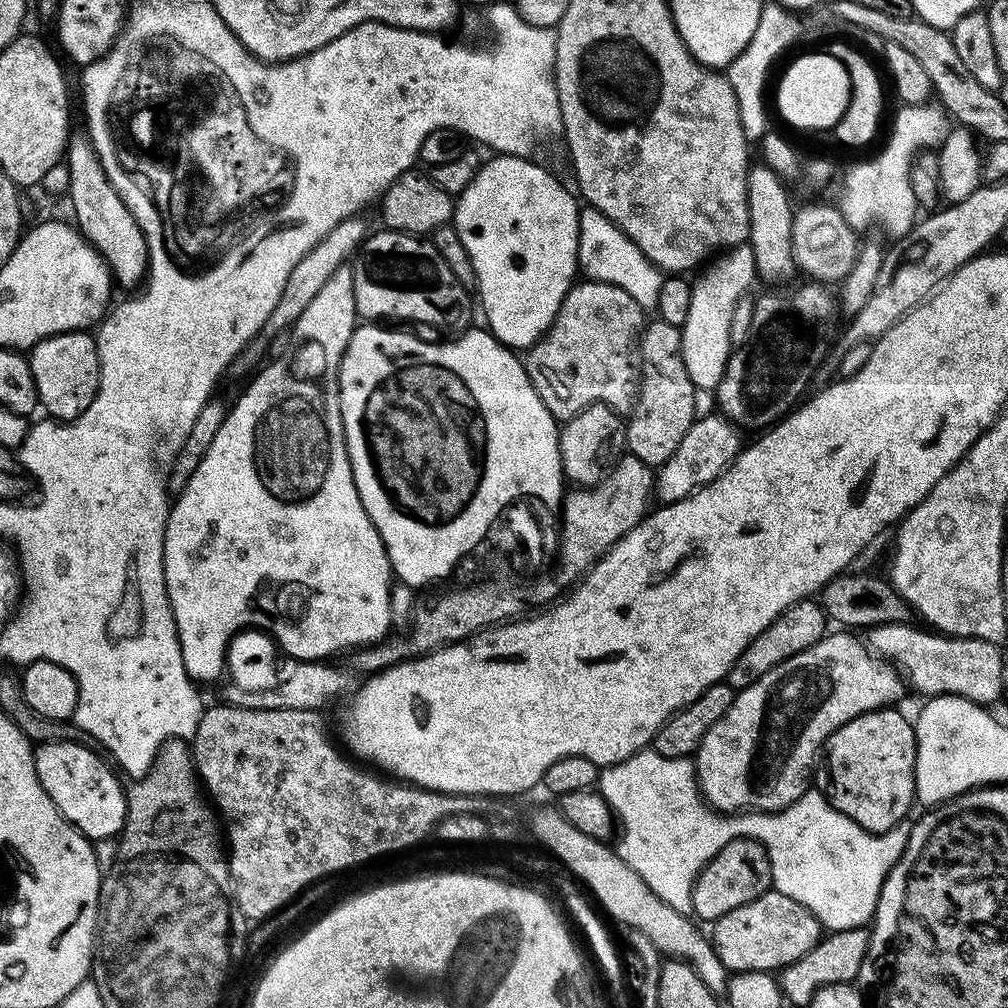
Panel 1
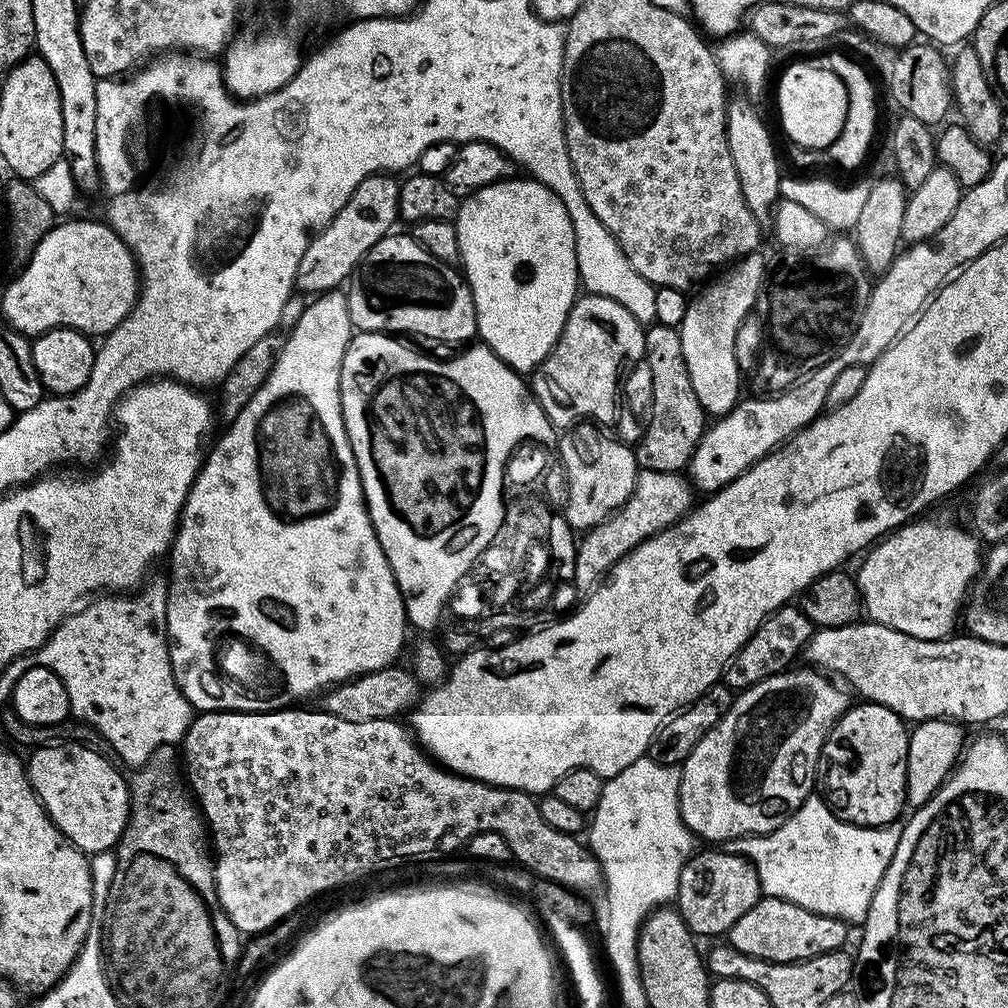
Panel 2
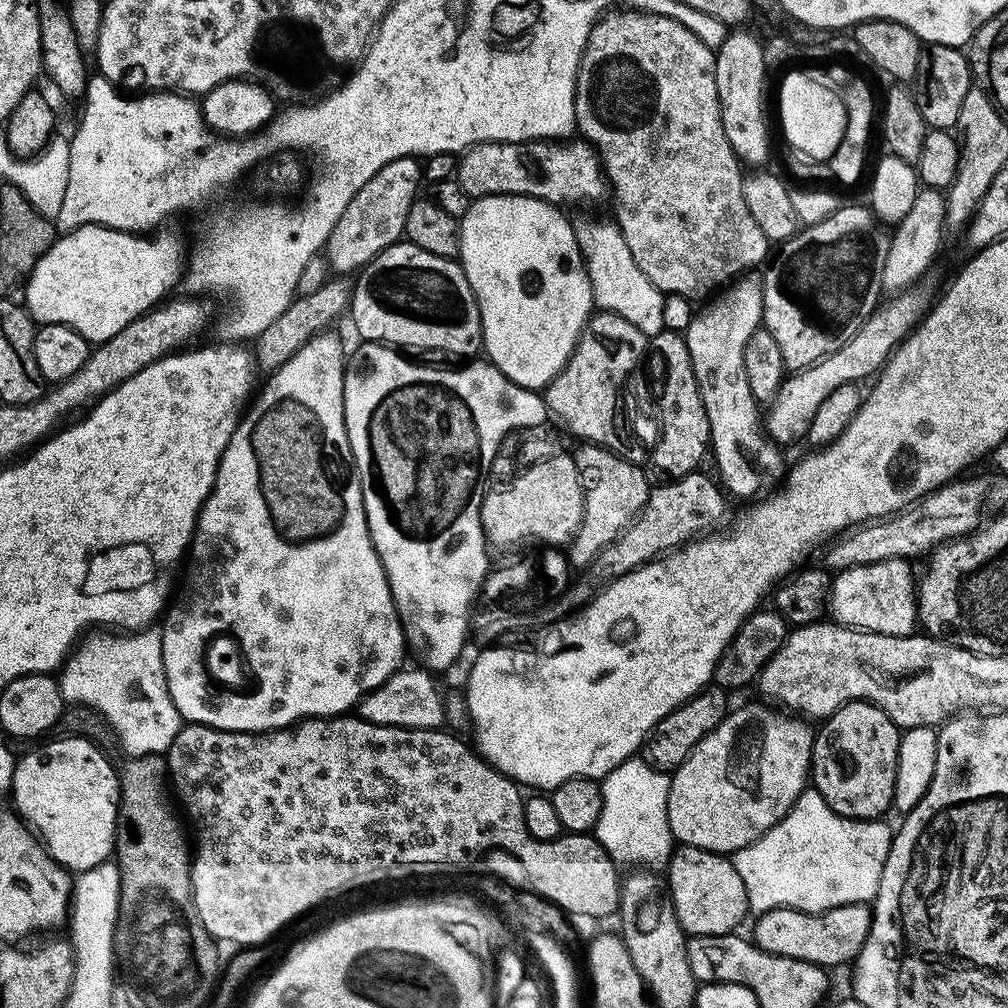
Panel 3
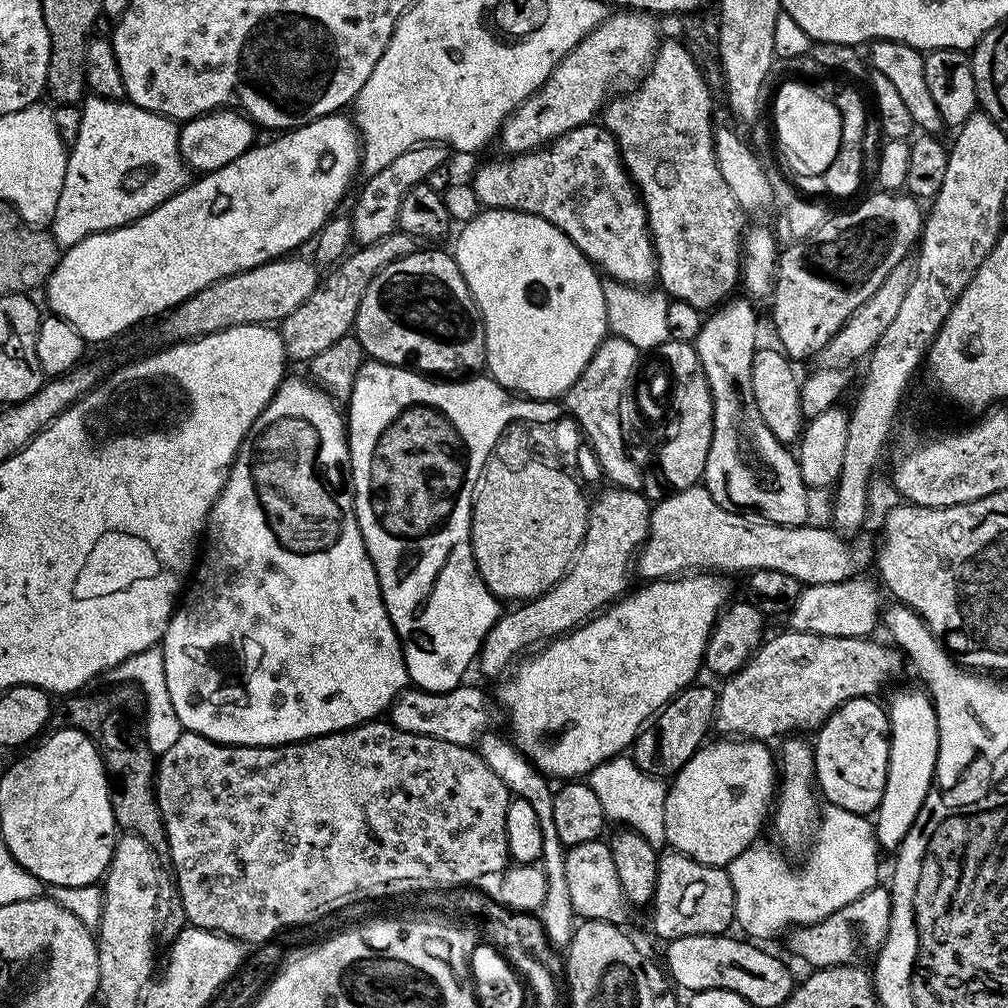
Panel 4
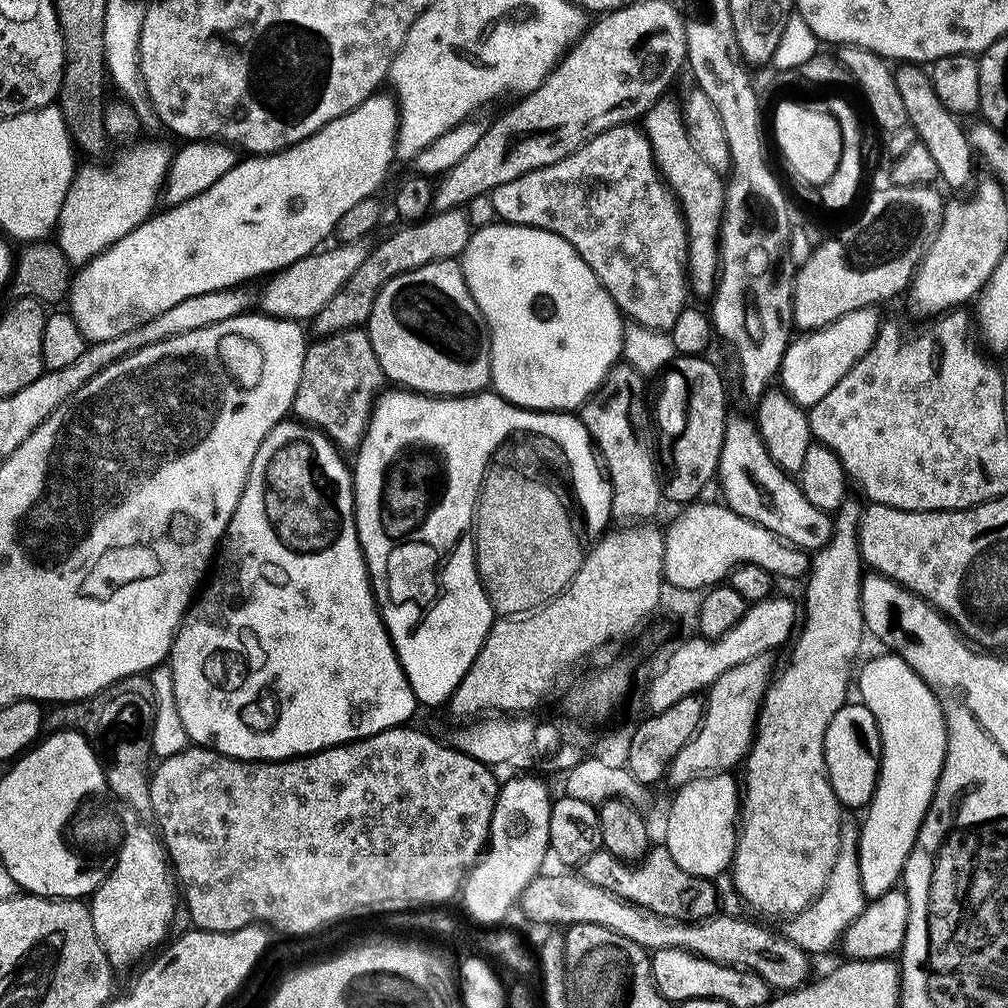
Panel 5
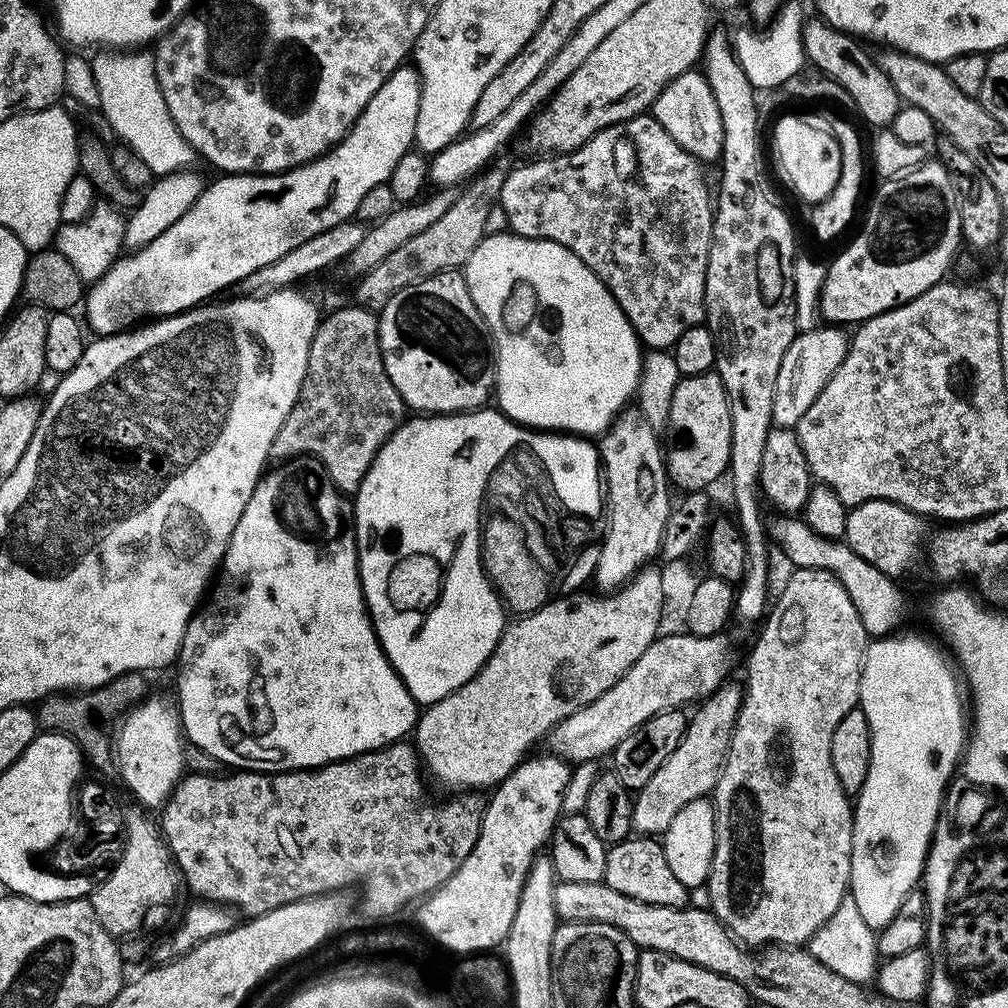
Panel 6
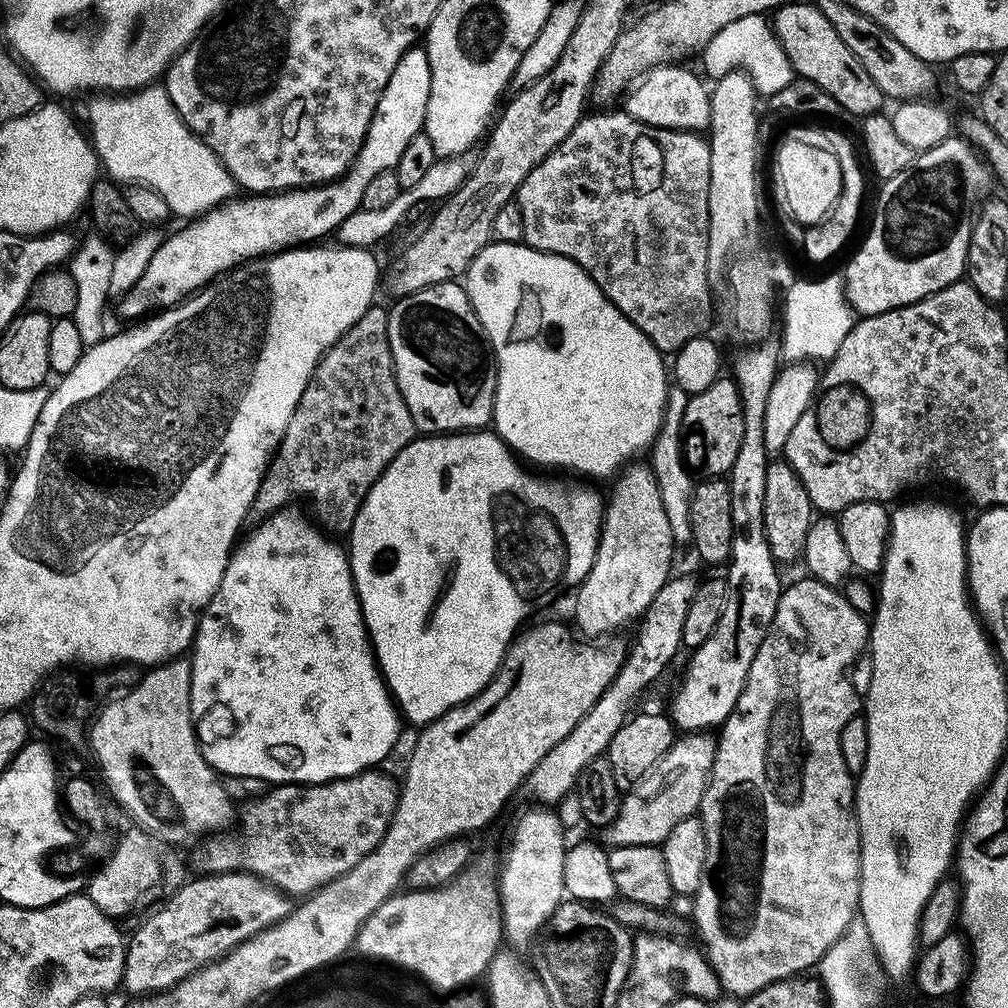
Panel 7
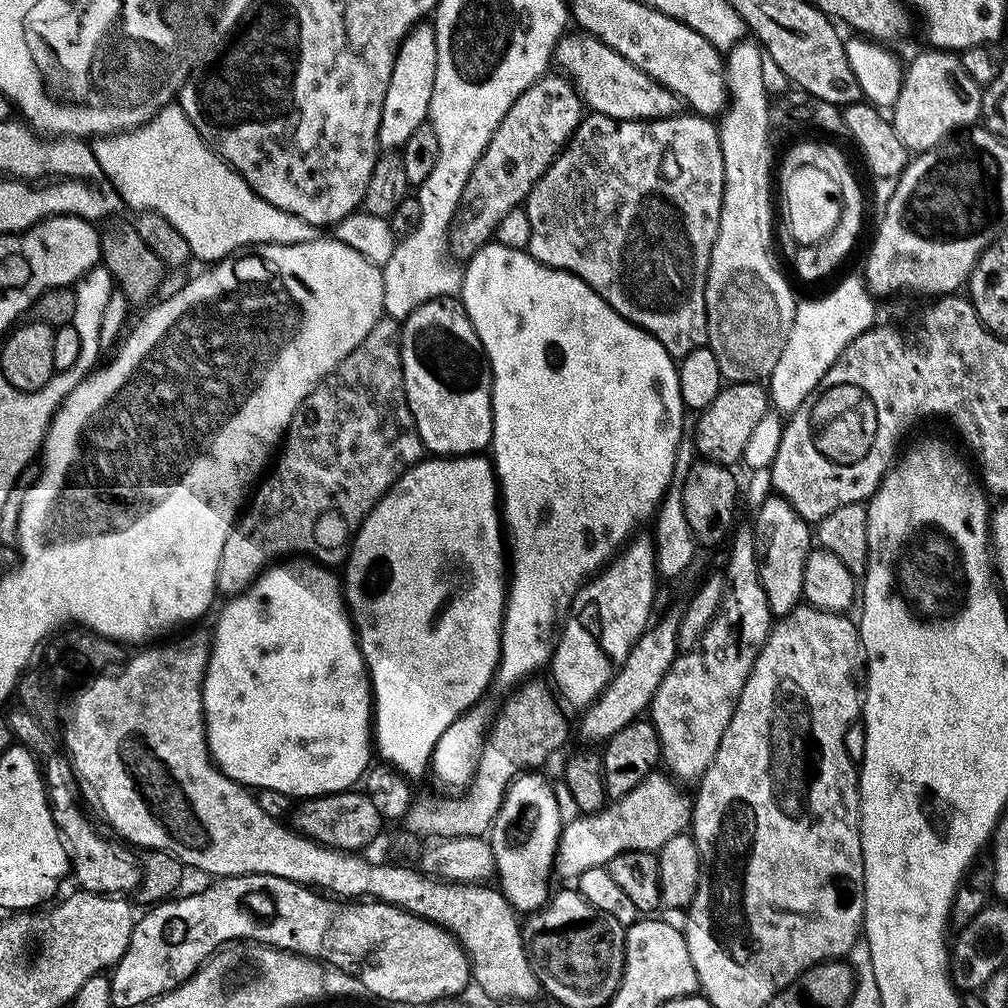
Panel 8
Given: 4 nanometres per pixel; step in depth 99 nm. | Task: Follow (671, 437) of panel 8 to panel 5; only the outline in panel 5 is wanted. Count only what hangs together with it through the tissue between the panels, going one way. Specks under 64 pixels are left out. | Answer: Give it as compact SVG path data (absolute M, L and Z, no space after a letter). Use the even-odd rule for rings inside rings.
M497 222L473 231L462 257L462 267L466 286L470 286L470 294L474 298L474 302L478 302L488 323L488 332L492 335L491 387L496 395L503 396L504 399L520 408L535 408L541 412L572 412L583 408L600 391L600 385L608 377L608 371L615 368L621 359L624 351L626 320L614 302L614 298L610 298L610 294L604 289L602 282L594 274L594 270L590 270L590 266L586 266L586 262L578 254L578 250L574 250L574 246L570 246L570 242L566 242L566 238L558 238L558 234L554 234L550 230Z

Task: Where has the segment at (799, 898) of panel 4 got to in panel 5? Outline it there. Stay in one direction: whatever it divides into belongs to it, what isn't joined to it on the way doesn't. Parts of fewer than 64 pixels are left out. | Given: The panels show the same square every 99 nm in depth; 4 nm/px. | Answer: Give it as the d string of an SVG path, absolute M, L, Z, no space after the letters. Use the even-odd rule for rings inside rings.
M841 823L840 825L840 853L834 862L834 866L828 875L828 881L820 896L806 910L802 910L797 916L791 917L788 924L782 928L783 935L794 942L802 951L809 954L815 952L828 952L832 947L841 943L842 937L848 931L850 922L860 916L864 909L866 897L862 890L862 880L858 870L858 854L856 845L858 843L858 828L854 823Z

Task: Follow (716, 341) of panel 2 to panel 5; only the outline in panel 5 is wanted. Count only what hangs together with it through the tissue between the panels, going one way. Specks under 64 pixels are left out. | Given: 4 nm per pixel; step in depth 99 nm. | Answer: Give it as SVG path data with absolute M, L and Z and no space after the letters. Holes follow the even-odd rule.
M729 415L726 434L722 442L718 485L724 491L723 503L734 509L742 518L758 526L766 526L779 540L795 548L819 550L832 537L833 517L810 506L806 494L802 494L799 483L781 471L770 458L755 423L744 416Z

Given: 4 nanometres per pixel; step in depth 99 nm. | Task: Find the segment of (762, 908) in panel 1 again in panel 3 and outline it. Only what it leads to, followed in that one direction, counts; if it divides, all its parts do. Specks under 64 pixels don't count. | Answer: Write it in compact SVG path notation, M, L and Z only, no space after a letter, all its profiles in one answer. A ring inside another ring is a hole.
M867 903L843 904L840 908L828 908L824 912L799 912L797 908L775 908L759 913L755 917L756 925L750 933L751 939L762 950L779 956L789 956L802 962L817 964L819 968L835 970L839 964L851 965L862 950L872 925L872 909Z

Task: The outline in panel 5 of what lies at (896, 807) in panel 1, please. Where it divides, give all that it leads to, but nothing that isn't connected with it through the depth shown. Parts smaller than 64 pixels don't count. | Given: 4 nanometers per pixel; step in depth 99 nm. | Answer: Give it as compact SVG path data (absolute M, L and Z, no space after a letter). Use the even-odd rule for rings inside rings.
M845 702L838 714L830 718L830 726L826 726L824 757L830 786L841 805L845 809L863 809L872 800L880 777L880 731L867 706L863 702L852 703Z

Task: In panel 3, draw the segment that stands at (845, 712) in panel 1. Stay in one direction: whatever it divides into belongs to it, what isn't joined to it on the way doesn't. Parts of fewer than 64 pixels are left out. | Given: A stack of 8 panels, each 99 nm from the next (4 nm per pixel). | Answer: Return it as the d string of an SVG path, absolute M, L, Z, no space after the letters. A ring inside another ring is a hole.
M759 703L733 707L727 718L710 730L710 734L706 734L706 738L702 738L702 742L698 742L698 746L694 746L691 754L671 773L668 821L673 841L721 854L737 852L760 840L762 834L769 832L804 793L812 771L813 725L799 715Z

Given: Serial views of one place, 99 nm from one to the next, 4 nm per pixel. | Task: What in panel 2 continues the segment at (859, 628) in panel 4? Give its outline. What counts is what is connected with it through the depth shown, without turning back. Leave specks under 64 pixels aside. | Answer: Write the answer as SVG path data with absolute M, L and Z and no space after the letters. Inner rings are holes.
M916 518L889 532L875 546L867 549L864 565L854 572L863 611L874 624L890 626L902 634L923 640L946 640L957 631L966 597L982 567L982 541L975 531L944 520Z

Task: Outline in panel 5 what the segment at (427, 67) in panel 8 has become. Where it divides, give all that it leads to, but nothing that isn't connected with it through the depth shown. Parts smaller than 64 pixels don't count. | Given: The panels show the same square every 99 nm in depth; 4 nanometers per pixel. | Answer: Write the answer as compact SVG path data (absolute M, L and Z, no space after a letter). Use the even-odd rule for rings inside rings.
M377 94L371 96L366 98L366 102L362 102L354 110L326 122L326 126L322 126L322 130L318 130L310 138L290 146L285 152L275 152L269 156L249 155L237 162L226 174L222 174L222 178L218 178L218 182L214 182L214 186L210 186L210 190L206 190L181 204L165 207L163 209L165 212L157 211L155 214L150 215L143 224L139 224L134 230L130 230L130 234L118 238L118 242L111 244L105 252L95 256L89 264L83 265L73 275L71 288L66 297L66 304L71 311L74 322L78 322L78 330L82 330L85 341L95 342L106 338L118 338L118 334L126 334L126 330L134 330L142 322L162 314L162 310L170 310L170 306L175 306L176 303L183 302L186 298L194 298L198 294L206 294L223 288L247 285L252 282L248 280L254 279L255 276L265 275L264 277L267 277L269 274L275 274L281 268L298 262L298 258L317 251L325 243L323 240L327 236L329 238L333 235L336 223L342 214L346 213L346 210L352 209L353 205L357 205L367 196L376 196L380 192L378 191L380 183L387 178L388 167L391 166L392 160L397 159L396 141L399 131L400 109L395 99L391 95Z

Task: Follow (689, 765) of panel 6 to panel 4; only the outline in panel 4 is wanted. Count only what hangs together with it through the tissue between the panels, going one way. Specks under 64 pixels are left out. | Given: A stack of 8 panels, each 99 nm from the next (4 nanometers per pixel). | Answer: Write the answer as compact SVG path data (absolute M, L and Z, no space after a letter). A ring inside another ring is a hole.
M783 630L777 636L769 635L748 662L719 685L716 698L717 733L728 738L771 741L771 736L796 734L799 728L819 729L835 708L841 708L853 696L875 697L896 675L906 660L895 647L879 644L876 638L855 636L819 636L813 632Z

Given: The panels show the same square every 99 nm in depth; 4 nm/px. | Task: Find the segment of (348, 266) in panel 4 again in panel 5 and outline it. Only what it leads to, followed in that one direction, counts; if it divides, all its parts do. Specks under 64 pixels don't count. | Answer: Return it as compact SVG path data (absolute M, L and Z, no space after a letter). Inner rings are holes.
M451 208L445 212L436 212L424 217L423 220L405 223L404 228L386 237L380 245L369 251L366 262L350 274L346 286L318 310L314 327L317 337L329 336L346 328L358 328L367 325L370 310L374 310L374 298L378 298L378 290L390 282L398 274L406 274L418 266L426 266L435 260L454 260L463 257L468 239L473 229L468 223L468 213L464 208Z

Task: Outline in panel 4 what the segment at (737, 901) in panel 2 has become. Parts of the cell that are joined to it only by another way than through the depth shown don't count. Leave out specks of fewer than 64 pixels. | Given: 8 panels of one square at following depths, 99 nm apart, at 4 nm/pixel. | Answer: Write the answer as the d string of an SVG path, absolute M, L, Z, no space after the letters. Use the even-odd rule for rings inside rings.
M664 850L659 853L658 882L656 893L652 895L652 928L667 942L674 938L687 936L718 936L729 931L736 920L736 899L734 886L728 877L727 867L719 864L703 864L686 854L675 850Z

